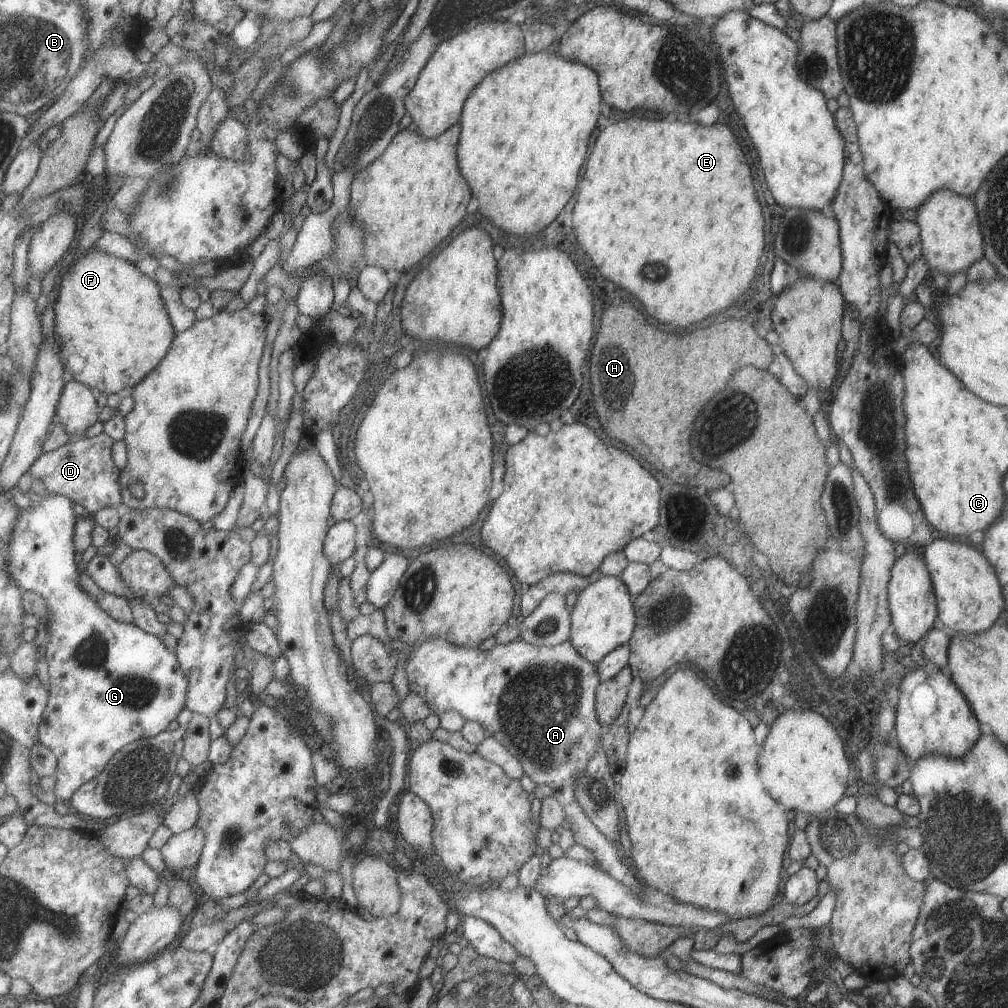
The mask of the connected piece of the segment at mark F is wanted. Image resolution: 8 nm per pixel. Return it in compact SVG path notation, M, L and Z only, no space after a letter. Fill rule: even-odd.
M90 247L68 266L59 287L54 335L71 378L106 395L122 395L145 380L169 354L177 332L161 285L127 258Z

